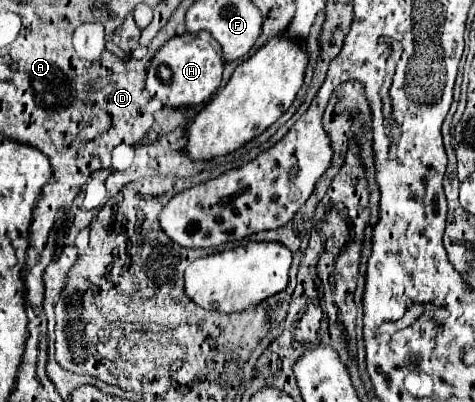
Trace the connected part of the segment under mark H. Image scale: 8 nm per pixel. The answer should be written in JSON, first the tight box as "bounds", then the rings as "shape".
{"bounds":[147,32,223,108],"shape":[[[211,32],[199,34],[181,34],[163,44],[163,48],[153,56],[147,70],[147,92],[151,98],[161,100],[169,108],[183,108],[207,102],[221,84],[223,74],[223,56],[219,42],[211,36]]]}

